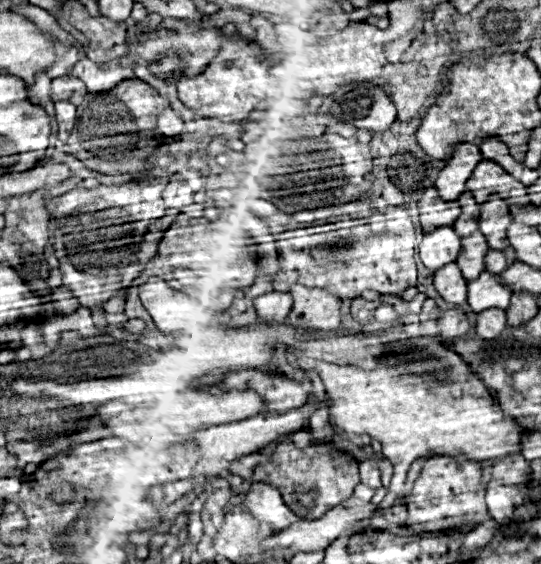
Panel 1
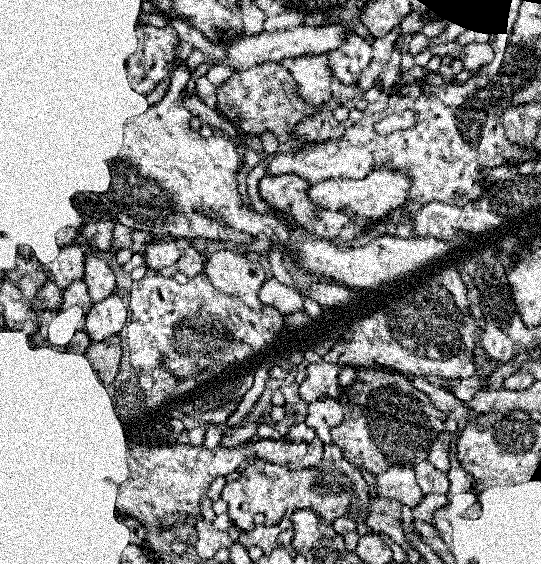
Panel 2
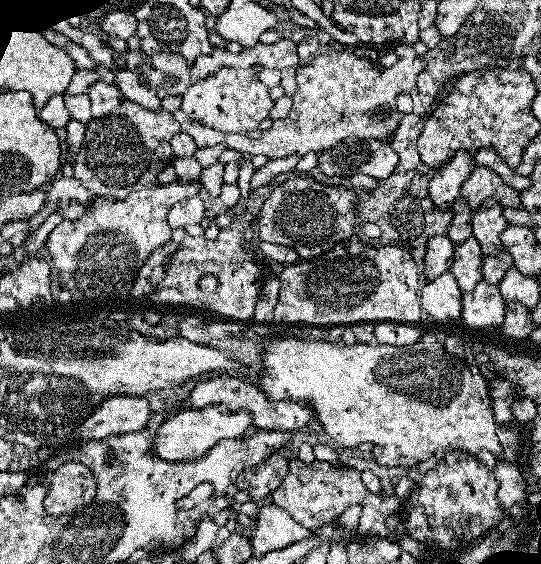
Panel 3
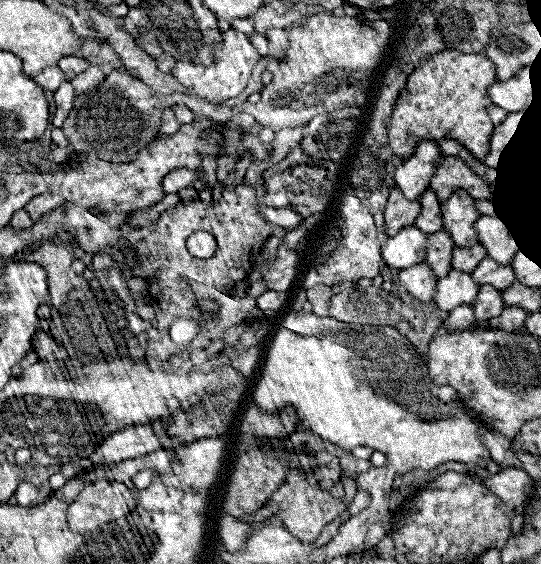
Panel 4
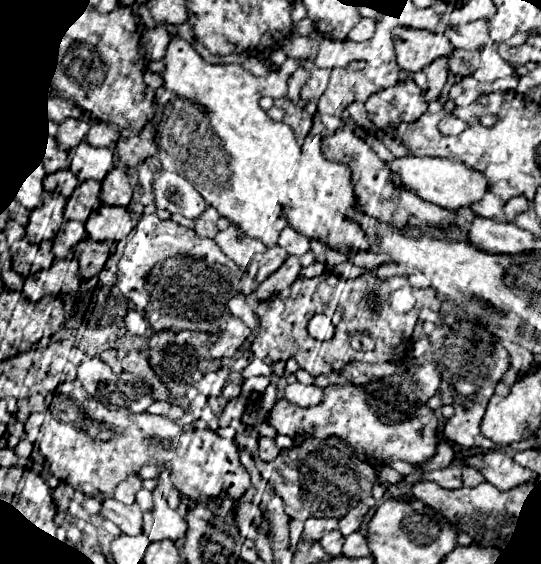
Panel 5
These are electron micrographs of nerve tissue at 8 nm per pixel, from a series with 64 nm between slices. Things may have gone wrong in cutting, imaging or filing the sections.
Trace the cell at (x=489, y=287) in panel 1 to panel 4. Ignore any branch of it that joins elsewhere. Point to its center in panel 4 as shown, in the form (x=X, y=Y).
(x=457, y=289)

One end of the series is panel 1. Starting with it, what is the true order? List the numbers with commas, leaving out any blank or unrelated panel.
1, 2, 3, 5, 4

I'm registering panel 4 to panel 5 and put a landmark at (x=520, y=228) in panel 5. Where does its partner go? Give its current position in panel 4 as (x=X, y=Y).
(x=125, y=459)

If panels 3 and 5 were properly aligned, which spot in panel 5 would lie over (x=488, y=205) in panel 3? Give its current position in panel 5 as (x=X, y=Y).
(x=36, y=239)

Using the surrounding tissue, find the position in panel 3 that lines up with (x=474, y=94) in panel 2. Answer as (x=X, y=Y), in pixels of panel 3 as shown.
(x=114, y=545)

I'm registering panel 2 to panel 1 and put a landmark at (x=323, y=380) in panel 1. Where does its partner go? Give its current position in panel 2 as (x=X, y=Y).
(x=238, y=198)

